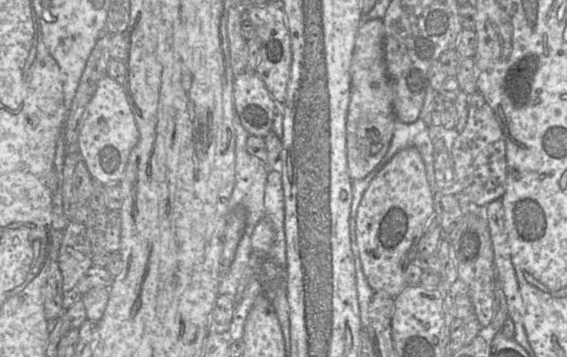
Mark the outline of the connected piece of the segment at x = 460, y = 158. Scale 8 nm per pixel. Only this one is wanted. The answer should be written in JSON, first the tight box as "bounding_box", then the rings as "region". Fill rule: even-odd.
{"bounding_box":[451,92,506,208],"region":[[[478,92],[468,94],[468,117],[465,127],[455,137],[451,158],[457,183],[474,208],[486,208],[500,200],[506,191],[506,145],[499,123],[485,98]]]}

